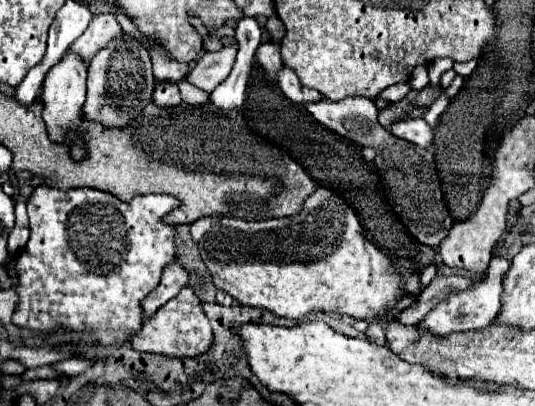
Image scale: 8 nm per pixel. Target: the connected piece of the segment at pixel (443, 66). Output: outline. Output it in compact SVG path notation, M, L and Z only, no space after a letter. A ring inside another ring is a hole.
M435 59L433 63L429 63L427 65L427 69L429 69L429 80L432 85L439 85L441 75L445 73L445 71L449 71L453 67L453 59Z

